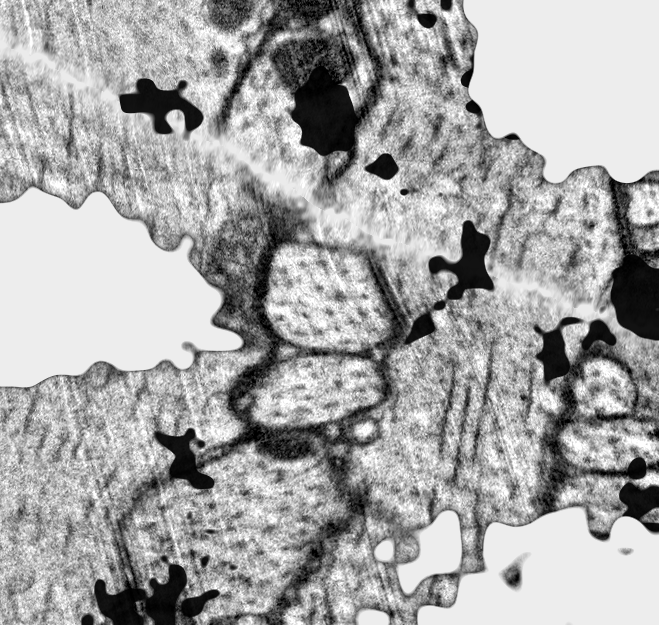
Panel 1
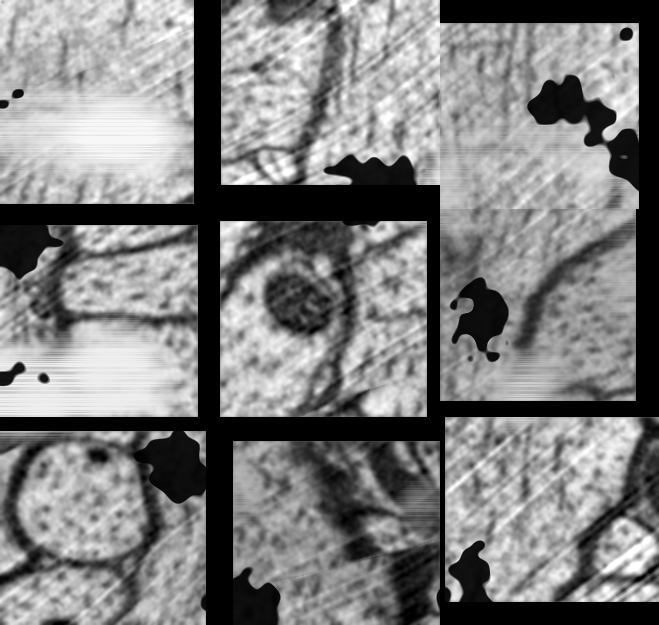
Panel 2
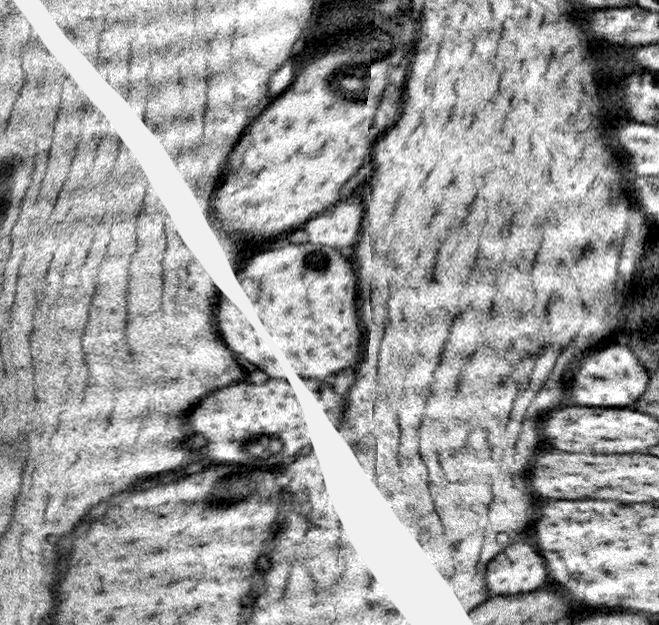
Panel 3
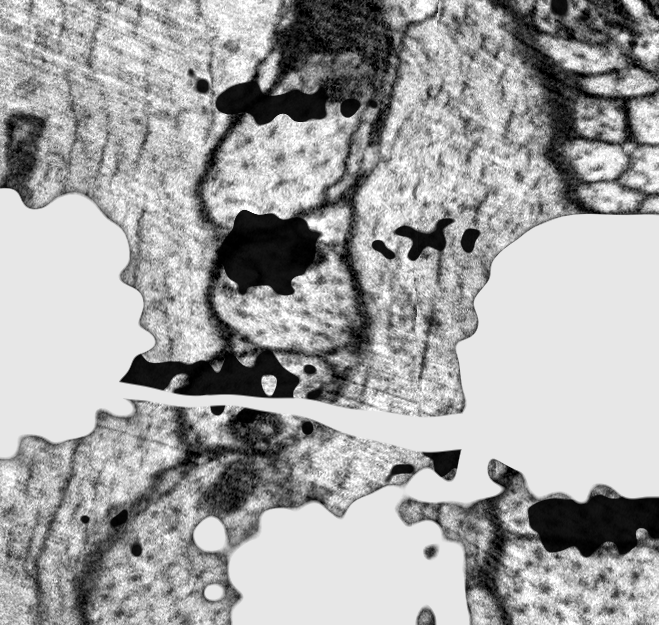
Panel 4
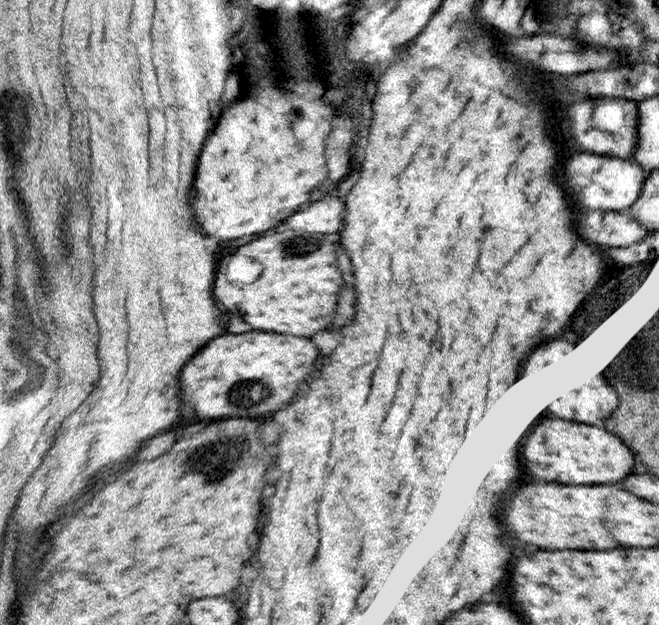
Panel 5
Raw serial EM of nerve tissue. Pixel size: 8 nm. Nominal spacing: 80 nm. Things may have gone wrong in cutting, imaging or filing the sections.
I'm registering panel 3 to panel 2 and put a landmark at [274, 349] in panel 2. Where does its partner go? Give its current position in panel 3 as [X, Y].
[332, 124]

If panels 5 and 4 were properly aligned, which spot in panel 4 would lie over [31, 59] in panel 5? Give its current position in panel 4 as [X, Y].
[49, 89]

